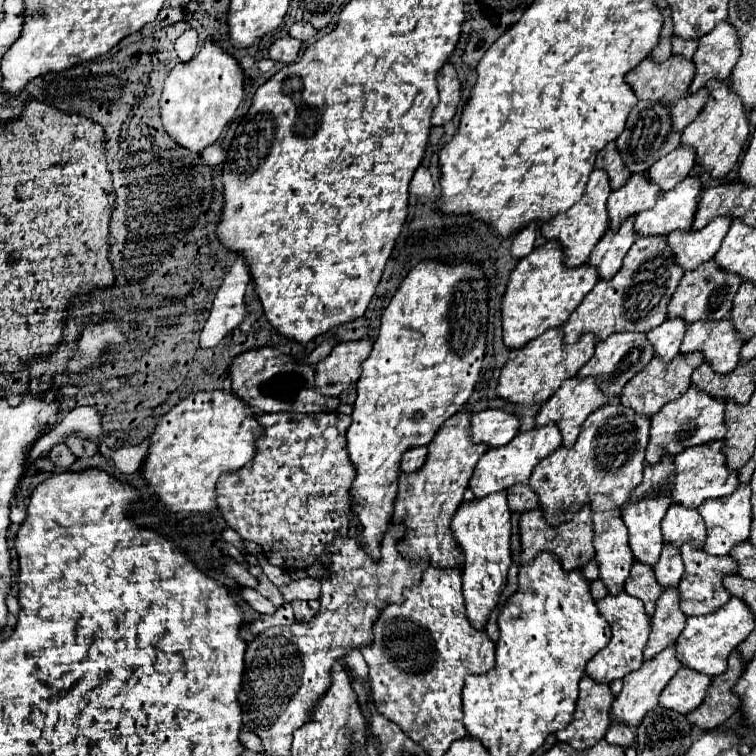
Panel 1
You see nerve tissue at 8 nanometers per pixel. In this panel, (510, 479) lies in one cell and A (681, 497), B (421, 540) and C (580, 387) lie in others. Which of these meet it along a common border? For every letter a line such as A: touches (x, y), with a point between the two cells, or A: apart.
A: apart
B: touches (474, 467)
C: touches (558, 428)

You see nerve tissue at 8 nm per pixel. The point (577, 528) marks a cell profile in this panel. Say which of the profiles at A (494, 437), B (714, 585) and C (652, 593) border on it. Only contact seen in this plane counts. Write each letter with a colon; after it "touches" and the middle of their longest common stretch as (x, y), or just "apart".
A: apart
B: apart
C: apart

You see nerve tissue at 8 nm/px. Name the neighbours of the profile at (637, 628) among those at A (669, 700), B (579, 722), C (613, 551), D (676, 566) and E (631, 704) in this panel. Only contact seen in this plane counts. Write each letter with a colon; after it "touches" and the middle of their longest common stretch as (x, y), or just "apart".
A: apart
B: touches (596, 680)
C: touches (616, 594)
D: apart
E: touches (633, 670)

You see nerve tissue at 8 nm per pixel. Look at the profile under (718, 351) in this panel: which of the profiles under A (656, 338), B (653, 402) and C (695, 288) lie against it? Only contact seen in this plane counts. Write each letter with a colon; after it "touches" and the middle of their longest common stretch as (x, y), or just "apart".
A: touches (683, 337)
B: touches (694, 351)
C: touches (708, 319)

